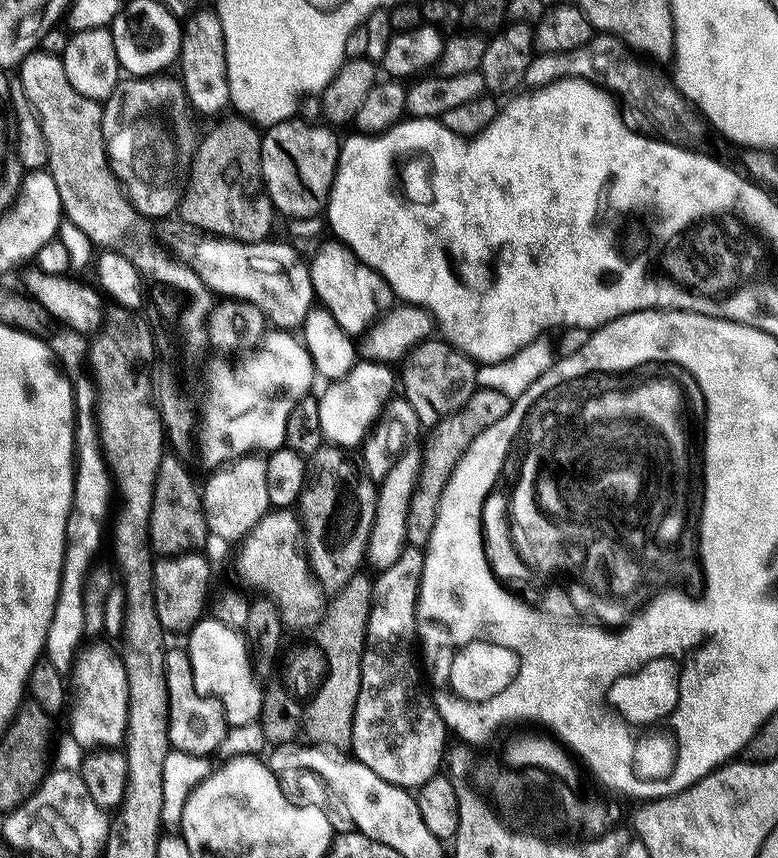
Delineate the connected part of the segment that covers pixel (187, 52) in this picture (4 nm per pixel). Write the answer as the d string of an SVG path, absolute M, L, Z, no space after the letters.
M210 10L205 16L200 15L193 15L183 25L180 38L180 55L178 57L178 69L180 68L178 79L184 85L184 89L188 95L188 101L192 103L193 109L201 117L212 116L211 118L216 118L223 113L220 111L224 107L227 109L230 104L228 98L228 71L226 70L226 42L224 41L224 31L222 30L222 22L219 16Z

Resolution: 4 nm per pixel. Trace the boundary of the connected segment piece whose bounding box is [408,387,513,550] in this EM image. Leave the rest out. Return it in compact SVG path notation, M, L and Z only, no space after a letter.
M477 387L476 393L468 399L462 408L450 414L445 420L436 423L431 429L426 444L424 467L420 473L420 483L416 485L416 493L412 495L412 509L408 515L408 543L411 547L427 549L430 534L434 530L434 522L438 518L438 506L442 502L442 490L446 490L446 482L450 482L450 474L458 466L462 454L483 436L486 430L494 426L510 410L513 399L494 389Z

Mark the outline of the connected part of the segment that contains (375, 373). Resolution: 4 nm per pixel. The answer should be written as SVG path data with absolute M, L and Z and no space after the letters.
M356 362L345 376L327 385L324 393L319 393L322 434L329 445L345 450L363 445L382 413L393 399L392 391L397 391L398 376L387 364Z

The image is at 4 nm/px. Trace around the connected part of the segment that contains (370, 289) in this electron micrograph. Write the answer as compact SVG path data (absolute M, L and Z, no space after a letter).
M331 243L322 245L316 257L311 257L308 273L312 279L312 290L315 299L333 315L345 334L360 338L393 307L394 293L373 268L362 263L344 244Z

